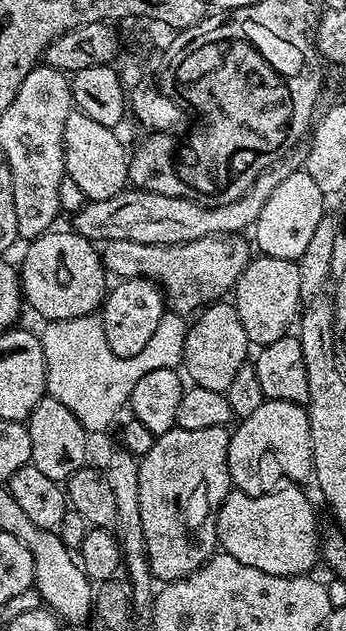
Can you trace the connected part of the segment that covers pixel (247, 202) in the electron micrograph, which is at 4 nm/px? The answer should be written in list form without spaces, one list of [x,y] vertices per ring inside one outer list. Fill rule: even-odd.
[[[295,147],[274,164],[263,168],[261,175],[254,180],[252,187],[248,187],[239,201],[223,205],[199,205],[188,197],[169,197],[149,193],[146,189],[127,187],[120,195],[112,195],[112,199],[87,201],[79,213],[73,214],[72,229],[95,243],[128,239],[145,245],[178,245],[182,241],[195,241],[205,237],[242,235],[256,223],[261,208],[264,203],[268,203],[268,195],[272,195],[272,191],[276,191],[276,187],[280,187],[280,183],[284,183],[288,175],[303,168],[303,150]]]

